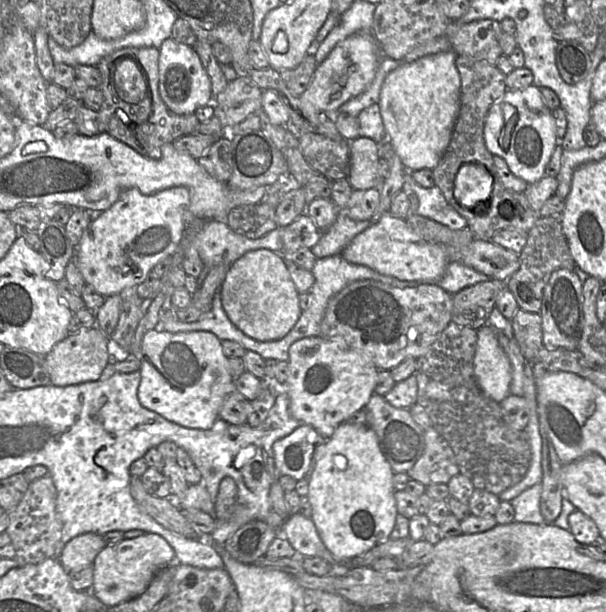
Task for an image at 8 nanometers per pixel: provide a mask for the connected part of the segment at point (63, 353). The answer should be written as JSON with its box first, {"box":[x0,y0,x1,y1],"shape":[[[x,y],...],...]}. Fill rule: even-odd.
{"box":[45,327,110,386],"shape":[[[98,327],[69,334],[53,346],[45,356],[50,381],[55,386],[69,386],[89,381],[97,381],[110,362],[110,338]]]}

